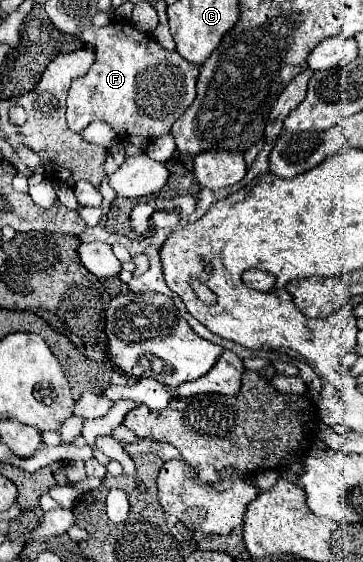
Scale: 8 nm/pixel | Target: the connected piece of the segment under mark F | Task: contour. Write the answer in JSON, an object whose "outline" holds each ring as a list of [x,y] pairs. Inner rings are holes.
{"outline":[[[127,20],[111,22],[105,28],[91,26],[81,34],[83,44],[91,46],[95,52],[95,62],[89,68],[89,72],[81,78],[75,78],[71,82],[69,94],[67,94],[67,124],[71,130],[81,132],[87,124],[93,120],[107,122],[115,134],[125,140],[125,138],[135,138],[141,136],[147,142],[153,142],[161,136],[167,136],[173,122],[189,108],[191,100],[195,98],[195,82],[199,76],[197,66],[187,64],[175,50],[169,52],[159,46],[151,34],[135,32],[135,28]]]}

